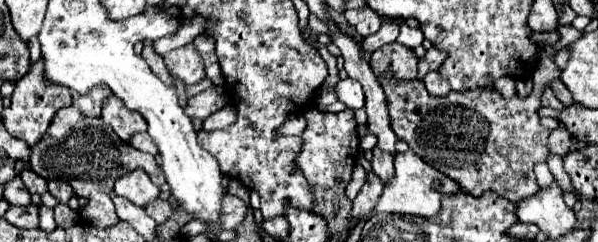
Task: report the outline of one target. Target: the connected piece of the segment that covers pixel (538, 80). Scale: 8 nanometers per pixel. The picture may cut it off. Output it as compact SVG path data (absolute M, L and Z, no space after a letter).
M554 57L538 59L534 89L526 99L518 95L504 99L496 89L450 91L446 97L432 97L420 79L398 81L392 73L386 73L380 85L390 111L390 127L418 157L462 185L470 195L494 191L516 203L538 191L532 167L536 161L548 159L550 131L540 125L538 109L542 89L560 73L552 59Z

